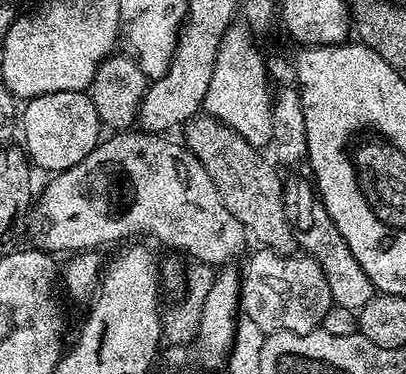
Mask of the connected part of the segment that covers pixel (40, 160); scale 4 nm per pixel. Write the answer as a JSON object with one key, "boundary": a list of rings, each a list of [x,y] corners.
{"boundary":[[[54,91],[31,98],[24,109],[24,142],[29,162],[37,170],[52,169],[53,174],[74,167],[90,155],[102,140],[102,126],[94,103],[84,91]]]}

